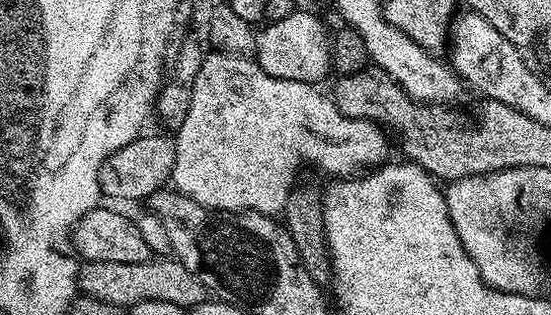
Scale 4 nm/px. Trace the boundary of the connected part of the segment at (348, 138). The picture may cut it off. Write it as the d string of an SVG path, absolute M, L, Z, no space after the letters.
M220 52L206 53L203 64L195 76L195 84L191 92L191 108L187 112L187 120L183 120L181 127L175 131L175 168L171 179L172 189L178 190L183 196L195 200L195 204L203 204L212 210L230 210L241 212L250 210L252 214L268 214L277 216L282 213L284 202L288 193L296 185L299 175L302 173L301 165L306 162L309 166L318 166L325 174L337 174L333 176L353 176L358 173L360 166L369 162L369 150L381 150L385 146L386 131L375 122L368 122L362 118L343 116L339 112L336 101L325 94L317 91L318 87L311 82L300 82L299 80L279 80L275 76L267 76L261 65L252 57L239 54L223 54Z

